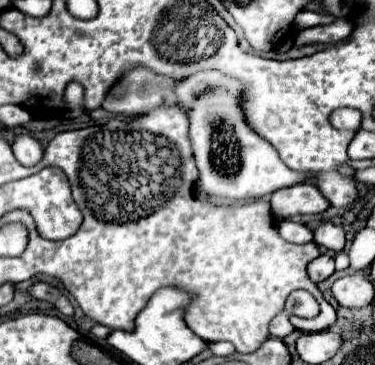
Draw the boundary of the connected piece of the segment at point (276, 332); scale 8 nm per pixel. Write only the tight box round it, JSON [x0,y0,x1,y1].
[269,314,295,338]

